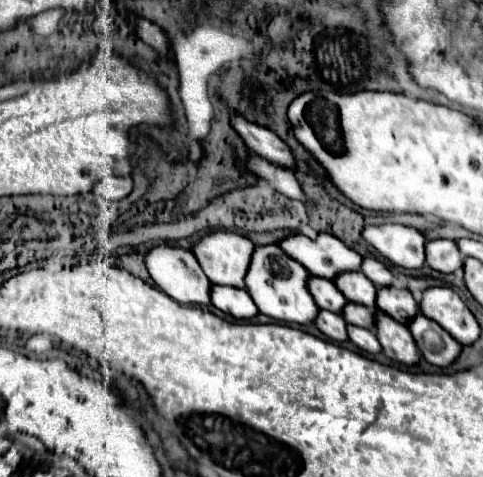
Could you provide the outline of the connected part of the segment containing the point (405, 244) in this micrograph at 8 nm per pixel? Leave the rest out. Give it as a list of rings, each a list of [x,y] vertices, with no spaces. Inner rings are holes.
[[[395,223],[367,225],[361,235],[393,265],[419,269],[425,263],[425,237],[413,227]]]

